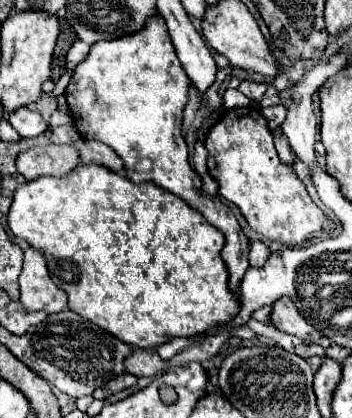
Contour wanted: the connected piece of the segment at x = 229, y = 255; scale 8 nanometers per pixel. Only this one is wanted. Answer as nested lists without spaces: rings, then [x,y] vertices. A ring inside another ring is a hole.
[[[158,16],[146,24],[144,32],[140,30],[134,36],[94,44],[88,58],[74,68],[74,76],[66,88],[66,100],[78,132],[84,138],[100,138],[100,142],[108,144],[124,160],[132,182],[154,182],[162,186],[182,198],[224,234],[226,246],[222,250],[222,260],[230,272],[228,286],[232,292],[238,292],[242,276],[250,268],[250,242],[240,230],[230,206],[204,194],[200,190],[200,176],[190,168],[188,146],[180,134],[188,92],[190,78],[182,70],[164,20]],[[138,158],[152,160],[152,168],[148,172],[138,172]]]

